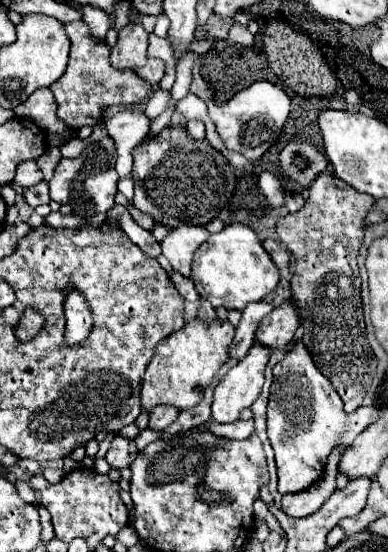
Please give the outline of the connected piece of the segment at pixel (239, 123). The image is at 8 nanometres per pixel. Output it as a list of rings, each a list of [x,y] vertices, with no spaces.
[[[198,57],[192,69],[193,81],[190,87],[190,93],[193,93],[208,105],[208,115],[216,125],[216,131],[220,135],[220,139],[224,141],[226,149],[236,151],[240,155],[244,155],[250,161],[256,161],[264,155],[266,149],[270,149],[274,145],[274,141],[278,139],[284,121],[288,119],[290,113],[290,97],[282,91],[282,87],[270,83],[270,81],[256,81],[252,83],[248,89],[236,93],[230,101],[226,103],[216,103],[210,97],[206,86],[201,86],[201,82],[205,82],[200,75],[201,58]]]

